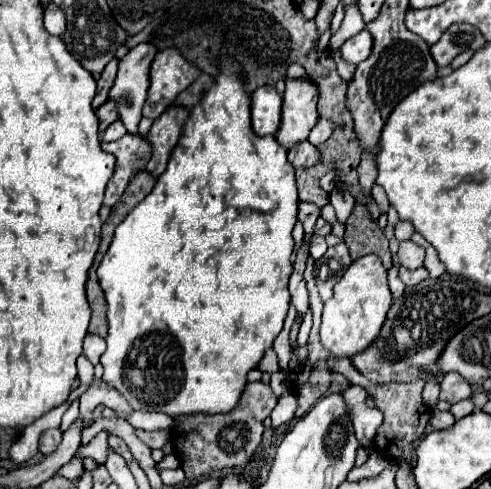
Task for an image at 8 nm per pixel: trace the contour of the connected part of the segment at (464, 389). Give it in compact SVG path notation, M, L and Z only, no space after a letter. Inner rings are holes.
M446 373L440 383L440 399L448 403L458 403L462 399L468 399L472 395L472 387L458 375L458 373Z

